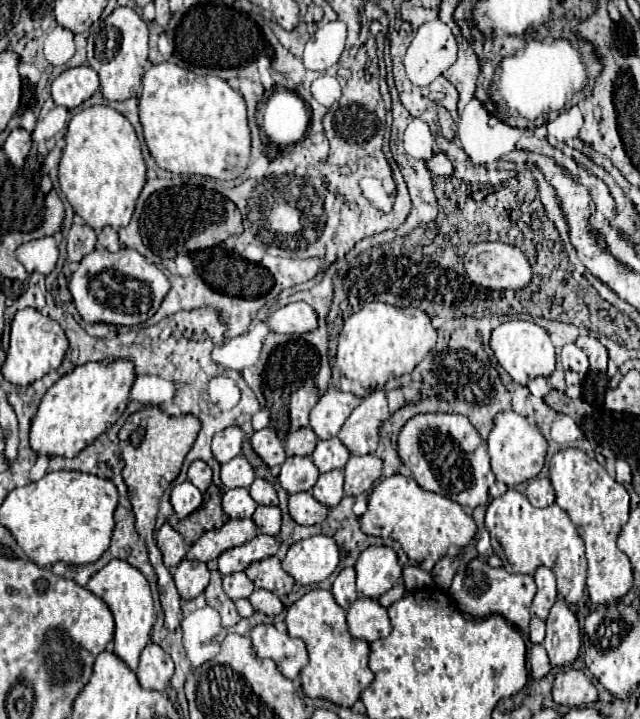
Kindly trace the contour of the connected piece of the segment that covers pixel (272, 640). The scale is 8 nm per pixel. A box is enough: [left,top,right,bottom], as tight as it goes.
[250,625,308,679]

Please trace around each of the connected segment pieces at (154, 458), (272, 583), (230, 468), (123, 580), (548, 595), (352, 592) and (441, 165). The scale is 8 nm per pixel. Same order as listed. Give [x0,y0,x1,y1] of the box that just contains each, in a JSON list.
[[118,407,200,631],[246,557,294,599],[220,455,254,489],[86,561,154,671],[530,567,558,619],[332,569,358,609],[426,153,452,177]]

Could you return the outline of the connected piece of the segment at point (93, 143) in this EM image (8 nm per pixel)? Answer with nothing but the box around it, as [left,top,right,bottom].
[58,105,146,231]

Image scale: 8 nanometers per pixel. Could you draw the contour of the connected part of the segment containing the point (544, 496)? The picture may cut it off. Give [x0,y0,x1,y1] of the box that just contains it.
[526,479,554,507]

